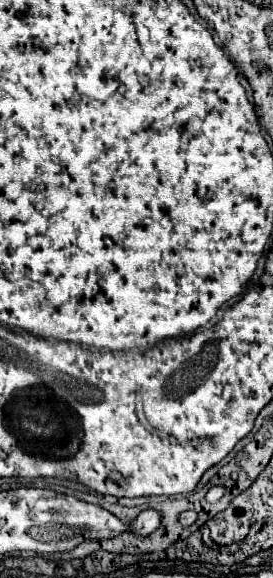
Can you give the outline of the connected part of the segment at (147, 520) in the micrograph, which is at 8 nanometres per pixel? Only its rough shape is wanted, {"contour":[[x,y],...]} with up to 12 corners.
{"contour":[[155,509],[139,513],[139,535],[151,535],[161,525]]}

